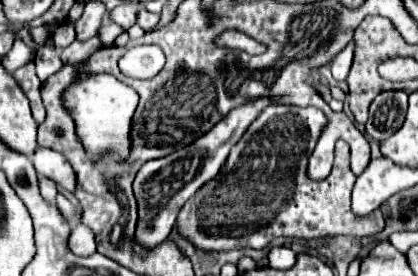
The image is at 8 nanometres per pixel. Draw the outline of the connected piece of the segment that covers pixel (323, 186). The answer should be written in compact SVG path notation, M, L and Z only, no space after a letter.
M270 105L260 117L248 127L246 141L232 147L230 159L218 173L220 179L204 183L194 197L191 197L178 215L178 233L186 237L196 249L202 251L228 251L228 249L266 249L276 237L296 237L296 239L320 239L334 235L354 235L366 237L376 235L384 229L384 215L380 209L372 215L356 217L350 211L350 193L354 187L354 173L350 171L350 149L348 143L338 140L335 144L335 160L330 175L322 181L310 181L306 177L308 157L314 151L314 145L320 137L320 131L326 123L326 117L320 109L314 107L296 107L296 105Z

